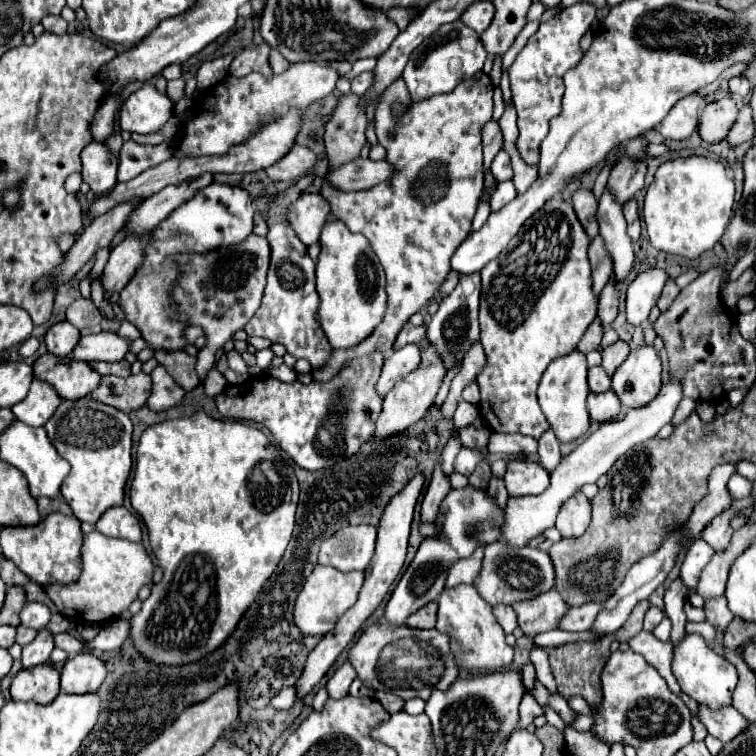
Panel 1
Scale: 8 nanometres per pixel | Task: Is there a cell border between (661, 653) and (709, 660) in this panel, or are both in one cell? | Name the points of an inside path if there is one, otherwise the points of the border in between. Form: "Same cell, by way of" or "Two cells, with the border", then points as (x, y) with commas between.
Two cells, with the border (674, 646), (672, 670), (673, 675), (677, 678), (677, 683), (680, 685), (680, 688), (682, 689), (682, 693)

